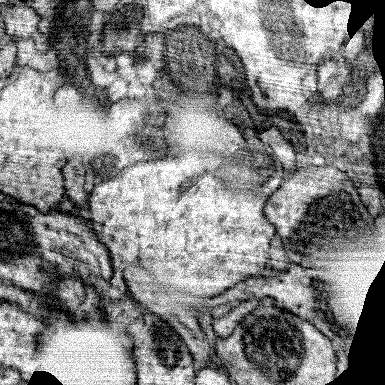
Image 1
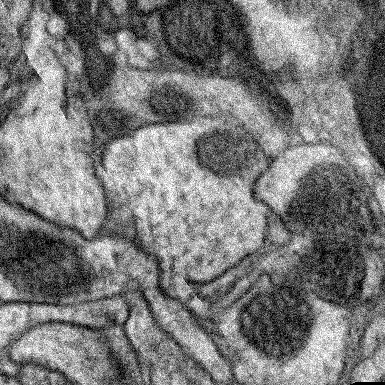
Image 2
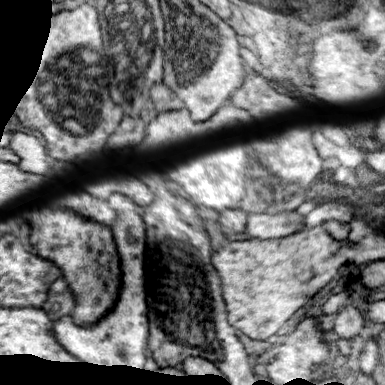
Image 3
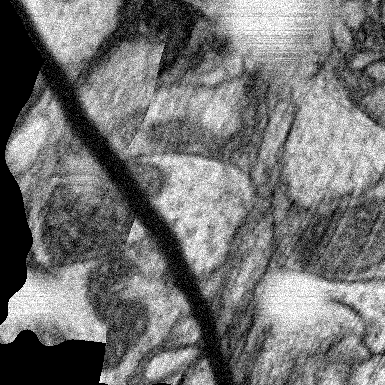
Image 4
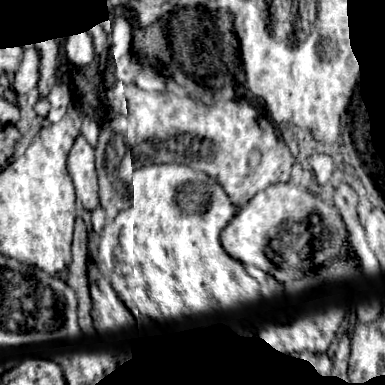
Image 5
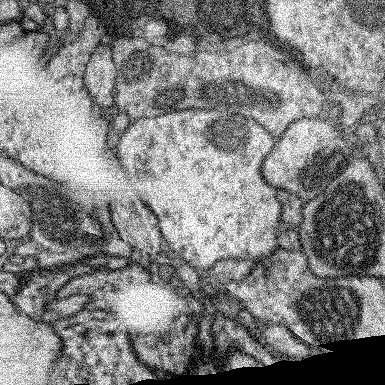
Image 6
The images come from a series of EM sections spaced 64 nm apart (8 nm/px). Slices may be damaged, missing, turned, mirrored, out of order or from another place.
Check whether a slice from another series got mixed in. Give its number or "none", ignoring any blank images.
none

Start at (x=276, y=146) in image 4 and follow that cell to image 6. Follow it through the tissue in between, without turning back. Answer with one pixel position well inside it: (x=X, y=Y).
(x=99, y=75)

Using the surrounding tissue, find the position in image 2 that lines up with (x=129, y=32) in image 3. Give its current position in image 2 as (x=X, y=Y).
(x=330, y=267)

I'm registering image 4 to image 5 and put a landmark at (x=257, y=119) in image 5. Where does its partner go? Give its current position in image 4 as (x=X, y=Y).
(x=110, y=54)

